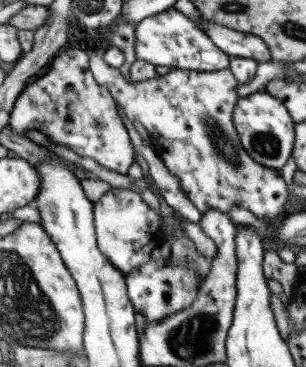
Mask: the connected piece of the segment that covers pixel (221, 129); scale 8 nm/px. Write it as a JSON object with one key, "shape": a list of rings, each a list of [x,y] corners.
{"shape":[[[87,50],[87,54],[88,68],[95,82],[107,88],[125,118],[140,127],[167,173],[177,179],[183,195],[199,213],[219,210],[221,214],[228,215],[232,206],[241,206],[265,221],[269,228],[279,224],[283,218],[281,211],[287,203],[287,188],[279,171],[257,164],[241,149],[232,123],[232,110],[238,100],[237,82],[228,68],[216,71],[170,69],[164,75],[129,83],[123,79],[119,69],[107,66],[101,57],[90,50]]]}

